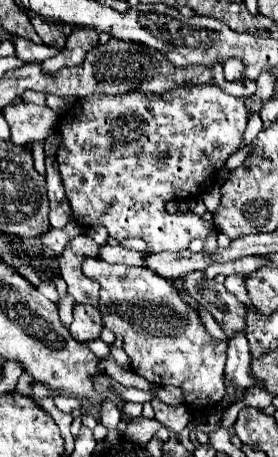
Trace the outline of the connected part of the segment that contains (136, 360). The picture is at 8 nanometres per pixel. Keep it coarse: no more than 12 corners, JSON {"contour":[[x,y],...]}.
{"contour":[[88,258],[130,368],[224,402],[228,342],[150,268]]}

